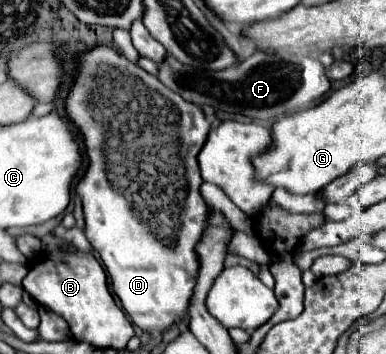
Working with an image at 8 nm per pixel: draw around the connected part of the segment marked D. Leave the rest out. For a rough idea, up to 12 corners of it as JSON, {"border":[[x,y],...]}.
{"border":[[111,47],[67,99],[85,235],[131,323],[185,317],[201,107]]}

